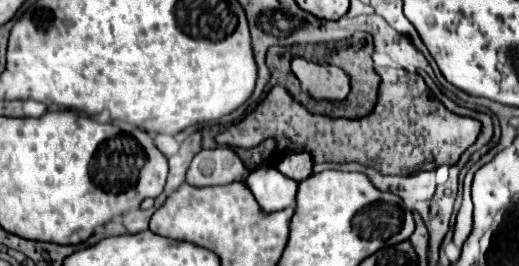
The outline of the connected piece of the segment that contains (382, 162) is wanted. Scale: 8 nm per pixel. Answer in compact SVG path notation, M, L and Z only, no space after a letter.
M384 68L376 108L366 118L336 120L336 118L328 118L328 116L310 116L310 112L306 112L306 108L302 104L298 104L296 100L286 96L284 88L274 86L268 92L268 96L264 98L264 102L252 114L248 114L242 122L230 126L228 132L224 132L216 138L216 142L222 146L258 146L266 138L278 138L278 140L286 140L286 148L298 150L298 152L308 152L318 162L332 162L332 160L334 162L352 162L352 160L356 160L360 164L372 164L372 166L380 168L380 172L408 176L408 174L416 174L422 170L434 170L442 164L456 164L460 160L460 156L476 142L476 138L480 136L480 130L482 130L482 124L478 120L464 118L464 116L458 116L458 114L446 110L444 104L430 92L430 88L422 80L422 76L416 76L416 74L398 70L398 68Z

